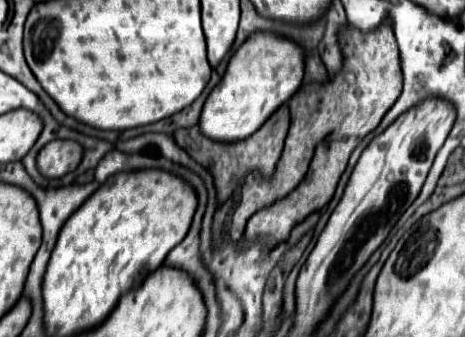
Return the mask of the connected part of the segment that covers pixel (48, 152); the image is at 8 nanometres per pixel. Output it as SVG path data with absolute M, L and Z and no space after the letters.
M53 139L47 143L37 157L37 167L45 177L63 177L79 167L83 147L71 139Z

